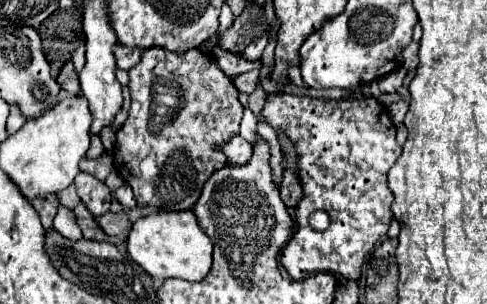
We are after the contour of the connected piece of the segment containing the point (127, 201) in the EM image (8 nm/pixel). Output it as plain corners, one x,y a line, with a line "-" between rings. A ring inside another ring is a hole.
122,184
122,186
114,192
114,198
116,198
116,202
120,202
126,210
130,210
130,208
134,208
134,206
136,206
134,194
132,194
130,186
126,186
126,184

